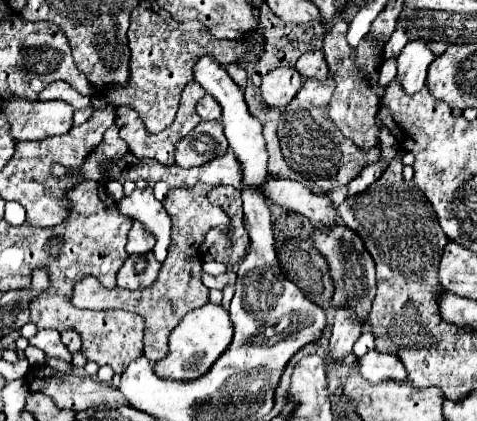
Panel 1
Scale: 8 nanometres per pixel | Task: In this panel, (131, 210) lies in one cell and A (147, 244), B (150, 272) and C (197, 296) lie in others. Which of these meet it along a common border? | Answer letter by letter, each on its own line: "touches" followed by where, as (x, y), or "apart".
A: touches (148, 231)
B: touches (155, 256)
C: touches (170, 229)

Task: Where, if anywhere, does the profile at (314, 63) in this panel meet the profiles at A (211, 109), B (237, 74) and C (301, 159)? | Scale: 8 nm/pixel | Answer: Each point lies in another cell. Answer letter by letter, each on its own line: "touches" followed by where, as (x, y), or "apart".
A: apart
B: apart
C: touches (317, 79)

